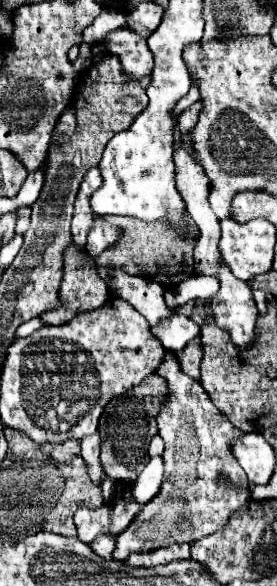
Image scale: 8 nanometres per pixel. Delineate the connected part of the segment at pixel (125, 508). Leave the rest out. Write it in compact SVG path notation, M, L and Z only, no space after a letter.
M116 482L114 496L108 504L96 510L76 510L74 524L78 530L78 538L90 544L96 536L122 534L130 522L142 512L144 504L138 504L132 496L132 484Z

